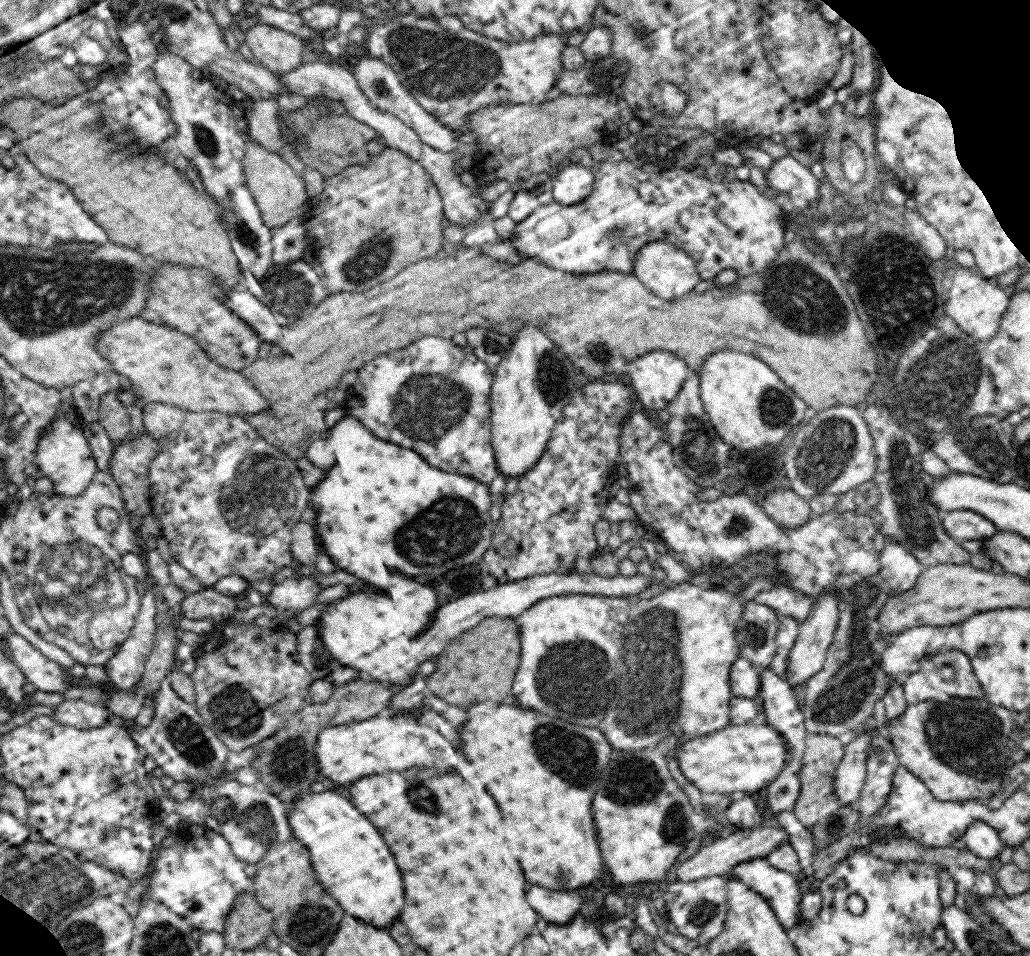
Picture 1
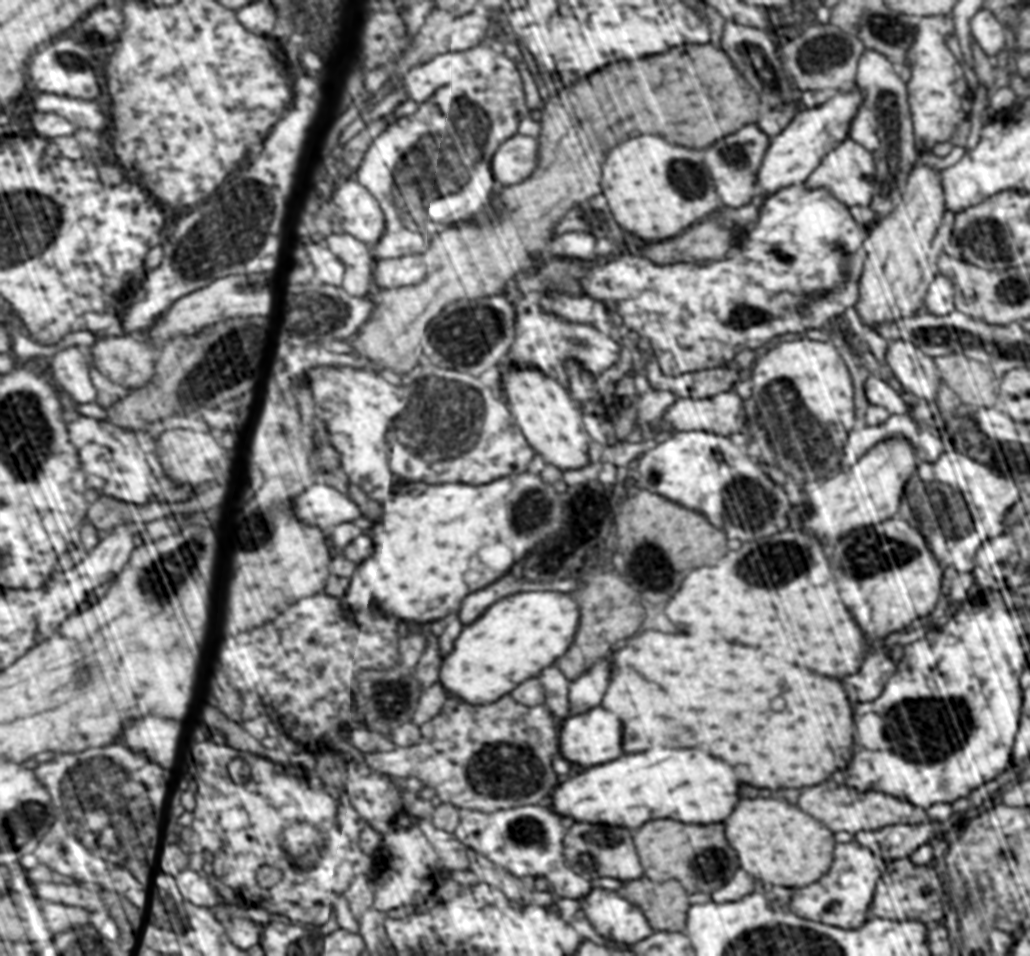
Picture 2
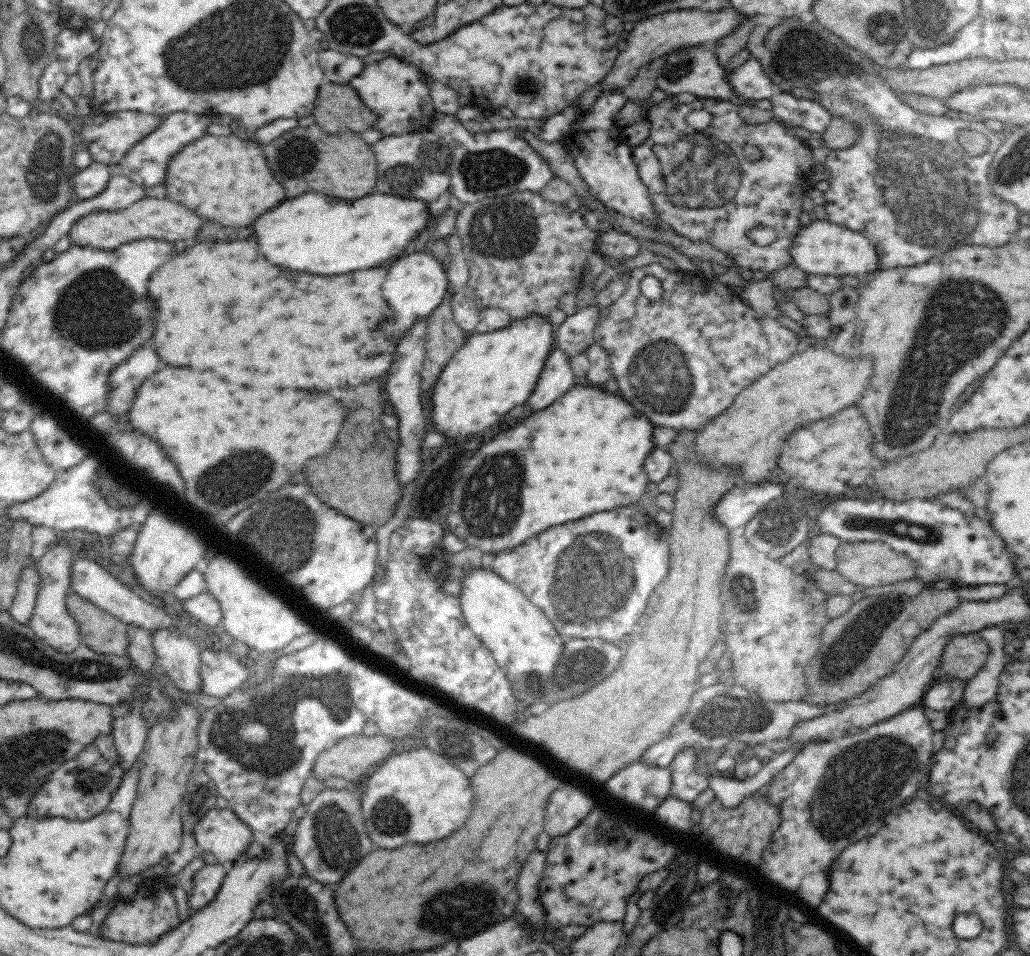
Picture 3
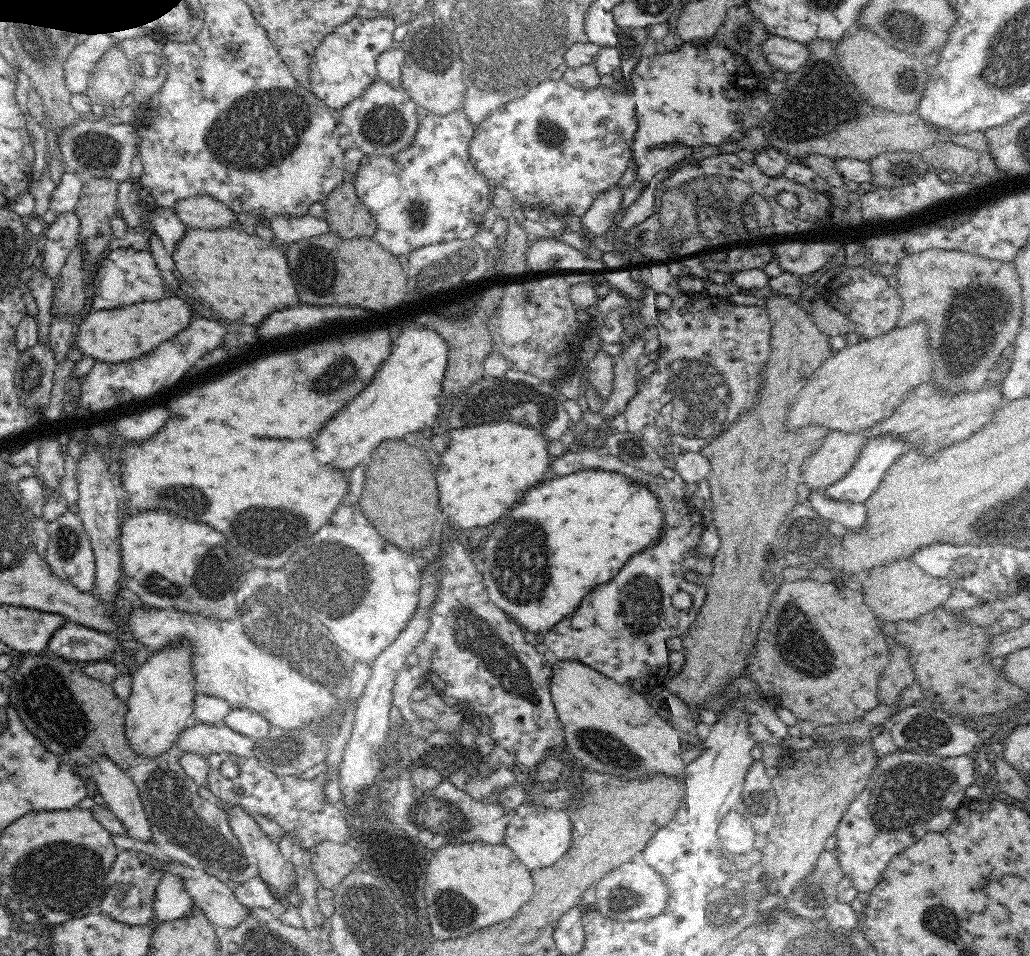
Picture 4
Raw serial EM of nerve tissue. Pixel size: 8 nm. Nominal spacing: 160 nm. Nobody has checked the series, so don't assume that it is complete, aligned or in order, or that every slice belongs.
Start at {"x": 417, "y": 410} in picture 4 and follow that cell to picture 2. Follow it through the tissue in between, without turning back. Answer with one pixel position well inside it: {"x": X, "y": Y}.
{"x": 588, "y": 738}

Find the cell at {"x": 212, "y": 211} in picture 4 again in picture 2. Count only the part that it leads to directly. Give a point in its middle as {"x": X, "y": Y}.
{"x": 907, "y": 891}

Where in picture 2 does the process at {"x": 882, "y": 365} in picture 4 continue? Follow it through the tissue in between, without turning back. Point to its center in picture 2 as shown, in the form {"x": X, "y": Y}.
{"x": 271, "y": 560}

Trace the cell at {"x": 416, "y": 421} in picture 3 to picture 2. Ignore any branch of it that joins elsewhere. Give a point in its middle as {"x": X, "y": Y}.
{"x": 584, "y": 690}

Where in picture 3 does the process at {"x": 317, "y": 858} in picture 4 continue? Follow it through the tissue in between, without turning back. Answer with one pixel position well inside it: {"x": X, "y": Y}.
{"x": 354, "y": 757}

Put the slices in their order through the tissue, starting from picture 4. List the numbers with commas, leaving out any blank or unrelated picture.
4, 1, 3, 2

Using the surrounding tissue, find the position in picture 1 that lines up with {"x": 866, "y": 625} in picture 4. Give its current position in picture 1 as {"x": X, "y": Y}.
{"x": 329, "y": 199}

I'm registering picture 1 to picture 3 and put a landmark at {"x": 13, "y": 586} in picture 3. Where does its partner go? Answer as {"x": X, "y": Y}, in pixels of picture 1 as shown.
{"x": 836, "y": 852}

